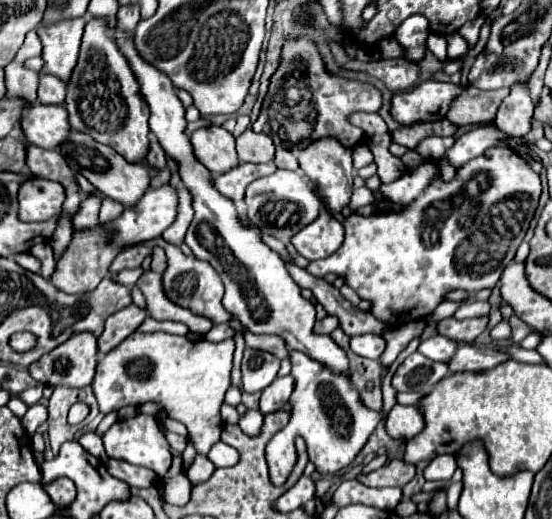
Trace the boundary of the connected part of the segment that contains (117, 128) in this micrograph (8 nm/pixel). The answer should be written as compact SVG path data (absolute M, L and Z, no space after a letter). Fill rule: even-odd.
M103 17L87 19L79 61L67 85L65 109L69 111L69 125L73 131L83 131L97 143L113 147L129 163L141 163L147 157L151 143L149 107L129 61L119 51L115 39L109 37L109 25Z

